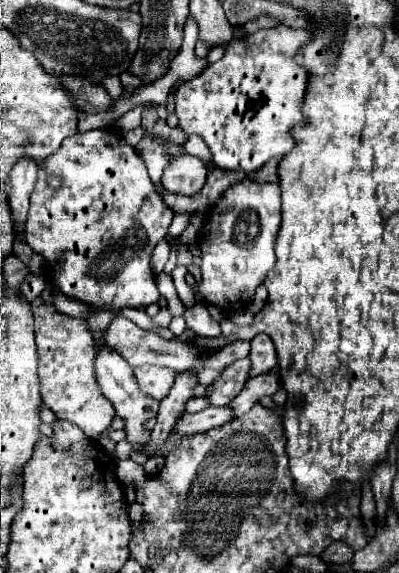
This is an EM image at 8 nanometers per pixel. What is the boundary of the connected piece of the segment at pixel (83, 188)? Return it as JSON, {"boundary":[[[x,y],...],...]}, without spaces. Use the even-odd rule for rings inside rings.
{"boundary":[[[92,129],[66,139],[62,147],[46,159],[30,197],[26,243],[48,263],[46,273],[50,271],[50,283],[54,289],[90,305],[114,305],[112,309],[102,309],[86,319],[94,337],[102,337],[122,305],[146,305],[160,299],[150,267],[150,255],[158,241],[164,239],[172,217],[174,213],[154,189],[144,161],[138,157],[136,149],[122,139],[122,133],[114,129]],[[50,173],[62,177],[62,187],[58,191],[46,185]]]}

